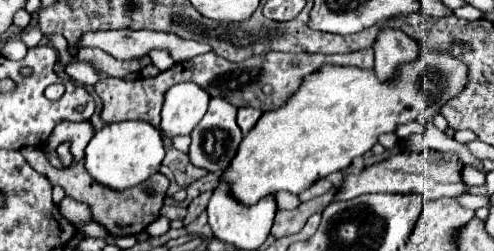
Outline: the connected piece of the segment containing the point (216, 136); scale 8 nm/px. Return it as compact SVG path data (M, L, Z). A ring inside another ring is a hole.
M212 98L206 116L194 128L190 138L192 138L192 144L190 144L190 160L192 160L192 164L202 166L202 168L206 168L210 172L226 170L228 164L232 162L232 158L236 156L238 144L242 142L242 130L236 124L236 108L230 106L228 100Z

